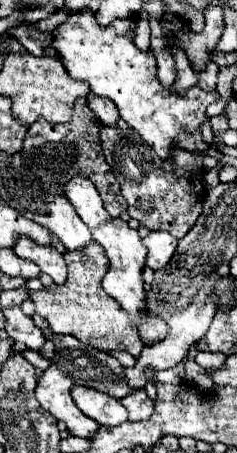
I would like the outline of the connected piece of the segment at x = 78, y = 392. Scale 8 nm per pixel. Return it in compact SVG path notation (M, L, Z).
M75 385L73 387L73 401L87 417L91 417L93 421L97 421L103 427L119 425L119 423L127 421L127 417L129 417L125 407L117 399L109 397L107 393L89 389L89 387Z

